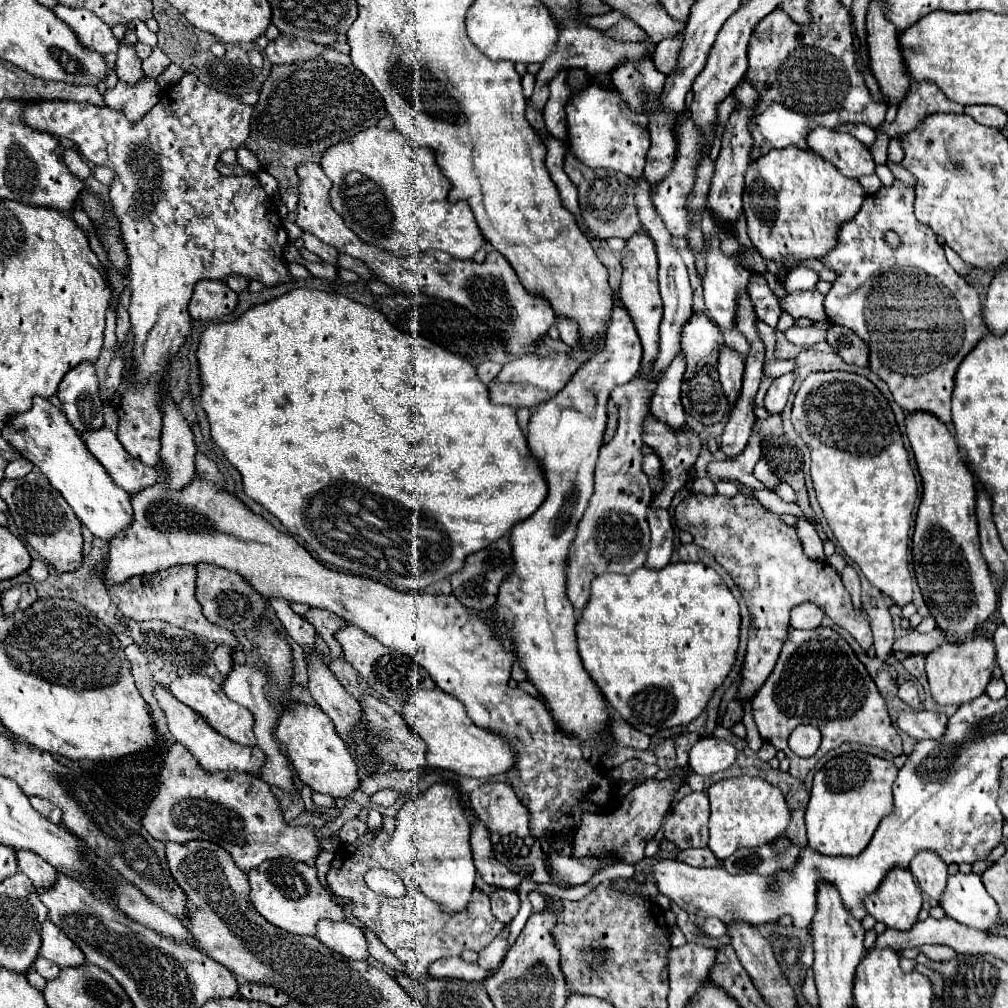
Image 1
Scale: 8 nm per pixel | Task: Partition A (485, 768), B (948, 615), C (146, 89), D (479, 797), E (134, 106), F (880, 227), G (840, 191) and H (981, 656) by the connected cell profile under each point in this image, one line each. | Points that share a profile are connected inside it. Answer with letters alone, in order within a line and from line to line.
A
B
C E
D
F
G
H

